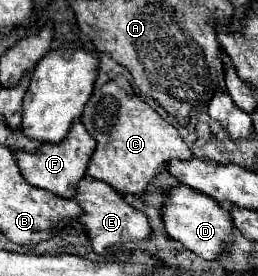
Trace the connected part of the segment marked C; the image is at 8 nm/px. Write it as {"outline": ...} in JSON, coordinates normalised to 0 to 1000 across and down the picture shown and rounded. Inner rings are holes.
{"outline":[[[450,275],[442,290],[395,304],[388,326],[364,326],[310,435],[349,493],[364,493],[380,514],[333,623],[357,645],[426,667],[442,688],[488,688],[496,703],[566,696],[581,645],[643,609],[659,572],[744,572],[744,551],[690,471],[597,391],[581,391],[535,341],[519,341],[504,297],[481,275]]]}

